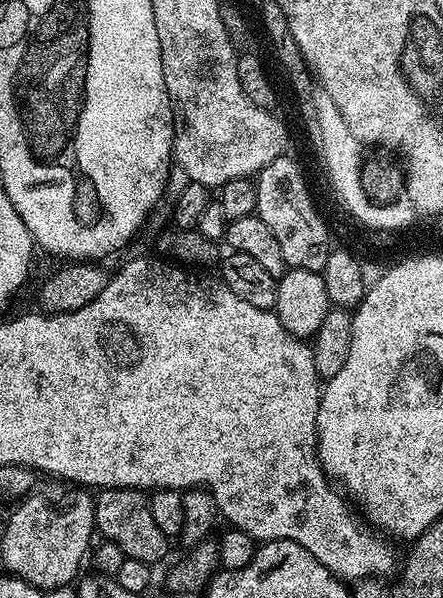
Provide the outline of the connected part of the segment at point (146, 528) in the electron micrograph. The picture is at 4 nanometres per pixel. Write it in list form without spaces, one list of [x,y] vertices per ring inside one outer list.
[[[127,486],[103,488],[94,495],[95,499],[95,528],[106,541],[117,544],[124,558],[145,560],[158,564],[173,546],[172,539],[157,528],[153,520],[151,503],[148,495],[142,490],[130,490]]]

